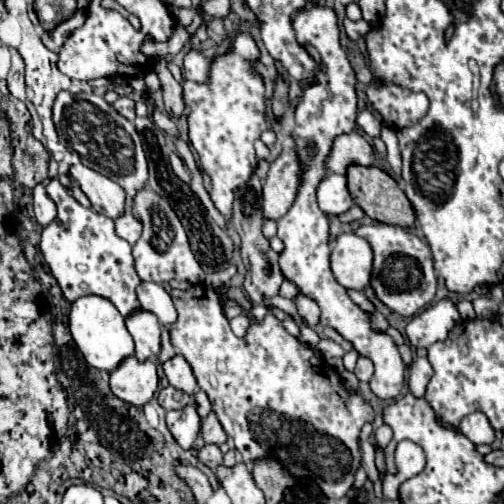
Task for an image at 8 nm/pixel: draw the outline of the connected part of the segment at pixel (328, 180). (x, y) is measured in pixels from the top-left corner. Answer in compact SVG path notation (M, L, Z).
M328 173L320 181L316 197L318 197L318 207L330 215L340 215L354 205L354 199L350 197L346 187L346 177L336 173Z

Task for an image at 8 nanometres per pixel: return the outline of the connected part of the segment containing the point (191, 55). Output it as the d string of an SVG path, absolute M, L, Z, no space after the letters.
M190 49L184 55L184 77L188 81L204 81L208 71L208 61L198 49Z

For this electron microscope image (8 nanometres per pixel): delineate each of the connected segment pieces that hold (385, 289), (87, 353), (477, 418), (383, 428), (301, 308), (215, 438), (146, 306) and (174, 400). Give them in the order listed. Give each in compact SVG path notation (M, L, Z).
M378 221L360 223L354 229L354 233L364 237L374 251L370 287L374 295L390 311L402 317L414 317L426 305L432 303L434 293L436 293L436 273L432 267L432 253L426 241L422 241L418 235L408 231L406 227L378 223Z
M80 297L72 303L70 311L70 333L82 351L88 365L102 369L102 371L116 371L120 363L126 357L134 355L134 341L126 329L124 317L116 311L116 307L110 301L104 301L104 297Z
M480 411L464 417L458 425L458 431L462 435L466 435L472 443L488 443L490 445L494 441L494 429L490 427L488 417L484 417L484 413L480 413Z
M381 425L378 429L374 431L374 439L376 439L376 445L384 449L384 447L386 447L388 443L390 443L392 435L392 430L388 425Z
M298 293L296 299L294 299L294 303L296 303L296 307L298 307L298 315L300 315L308 325L316 325L316 323L318 323L318 319L320 319L320 307L316 305L314 299L304 297L302 293Z
M208 413L208 417L202 421L202 429L200 429L200 435L204 439L204 443L214 443L214 445L222 445L226 443L226 433L216 417L216 413Z
M142 283L136 289L138 301L144 311L150 311L158 317L158 323L170 327L176 321L176 309L170 293L158 283Z
M164 387L160 391L160 395L158 395L158 403L166 411L170 411L170 409L184 409L184 407L188 407L192 403L192 397L186 395L184 391L174 389L174 387Z

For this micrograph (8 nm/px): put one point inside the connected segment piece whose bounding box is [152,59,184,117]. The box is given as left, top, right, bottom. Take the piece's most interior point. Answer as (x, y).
(172, 90)

